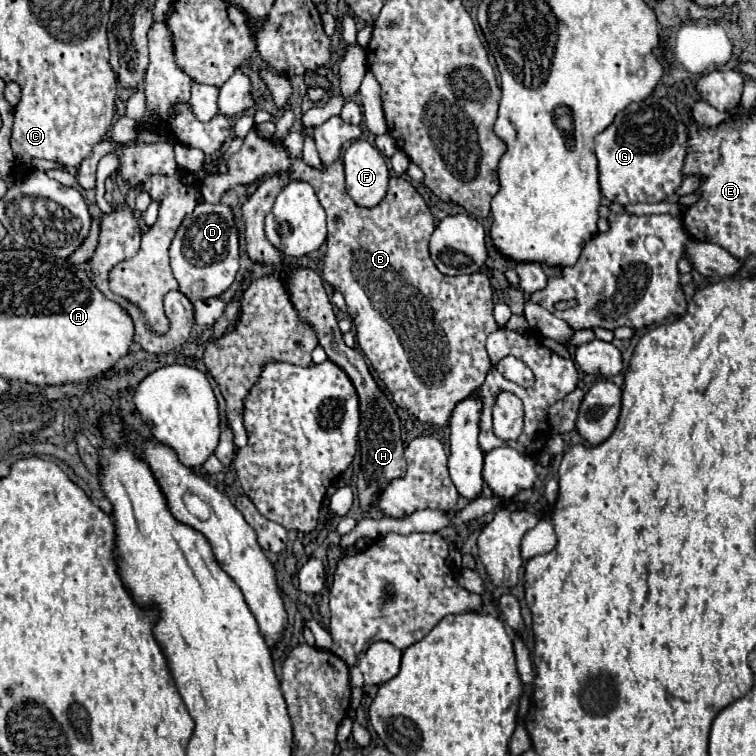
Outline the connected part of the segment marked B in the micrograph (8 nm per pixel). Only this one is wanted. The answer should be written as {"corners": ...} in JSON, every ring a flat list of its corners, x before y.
{"corners":[[250,129,248,137,244,137,242,149,230,157,228,173,204,179,202,195,208,203,218,203,220,197,234,185,250,185,260,175,288,171,294,179,310,183,328,215,328,239,322,276,334,289,342,291,348,305,346,311,352,317,362,353,372,363,376,375,390,391,398,407,406,409,422,423,442,427,448,423,456,403,472,395,490,371,490,359,484,345,486,337,498,329,498,323,492,313,494,303,490,281,480,271,472,275,444,277,436,269,428,253,428,239,434,231,434,215,408,179,390,177,390,187,384,201,380,201,380,205,372,209,366,209,356,205,352,197,348,197,342,169,342,161,334,161,326,165,326,171,316,171,302,159,290,159,288,151,282,145,258,137,258,133]]}

